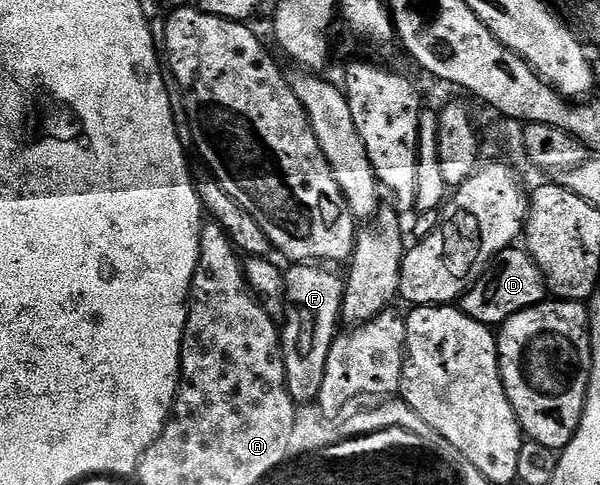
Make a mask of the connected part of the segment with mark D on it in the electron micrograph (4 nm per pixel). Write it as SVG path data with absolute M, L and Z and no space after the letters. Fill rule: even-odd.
M514 246L501 252L489 271L461 297L459 307L462 312L475 318L475 322L500 326L507 318L542 303L546 296L545 279L539 266L535 266L524 247Z

